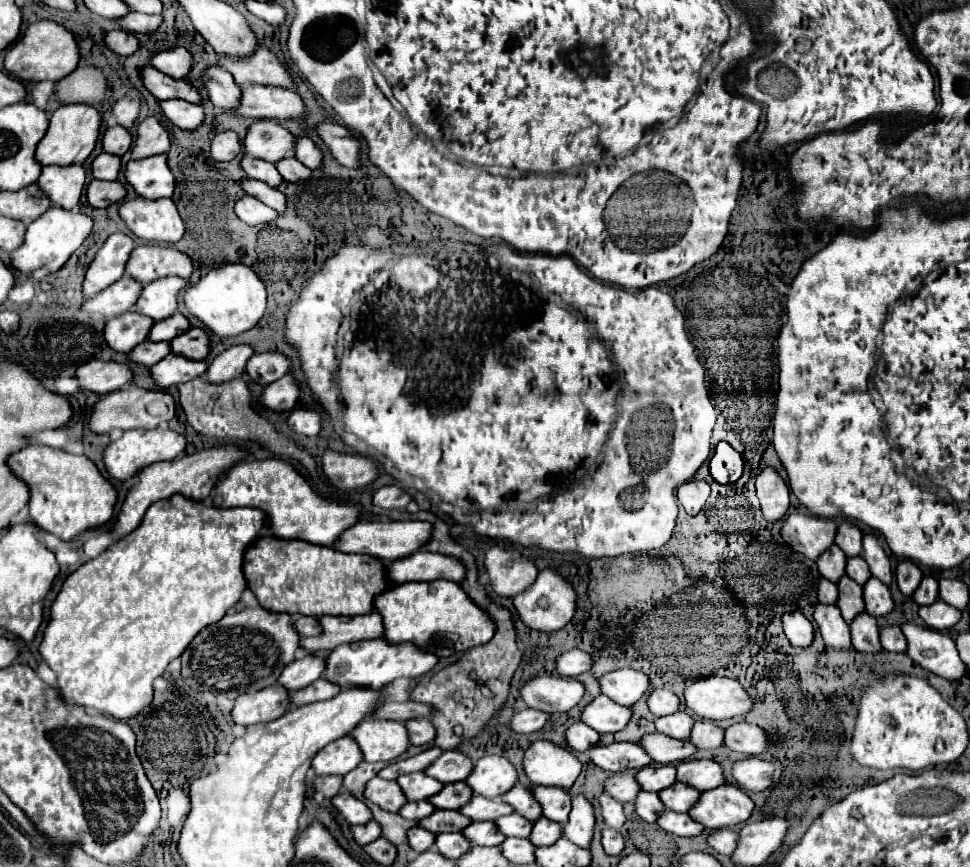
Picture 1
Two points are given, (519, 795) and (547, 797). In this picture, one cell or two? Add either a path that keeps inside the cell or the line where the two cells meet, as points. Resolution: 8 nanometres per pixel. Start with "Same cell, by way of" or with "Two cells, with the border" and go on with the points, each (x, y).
Two cells, with the border (528, 787), (530, 790), (530, 795), (533, 795), (533, 798), (538, 802), (538, 807), (541, 807), (541, 817)

